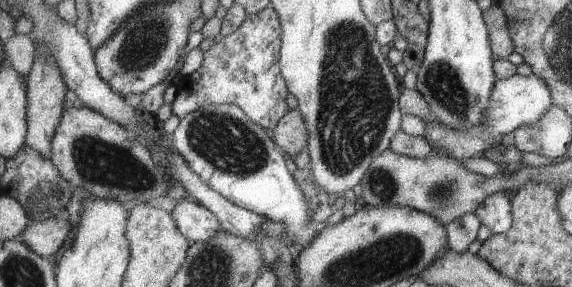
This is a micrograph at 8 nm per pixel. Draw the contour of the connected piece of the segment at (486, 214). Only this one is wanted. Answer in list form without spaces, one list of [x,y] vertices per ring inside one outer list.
[[[502,192],[491,195],[478,209],[476,216],[493,234],[507,233],[514,224],[512,200]]]

